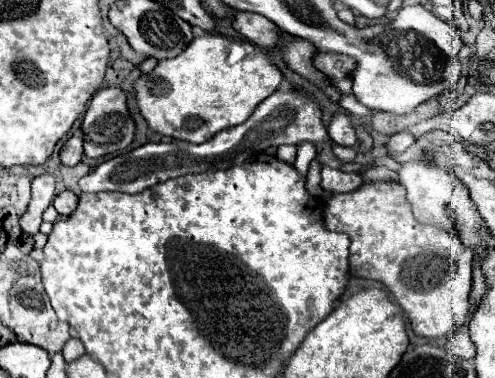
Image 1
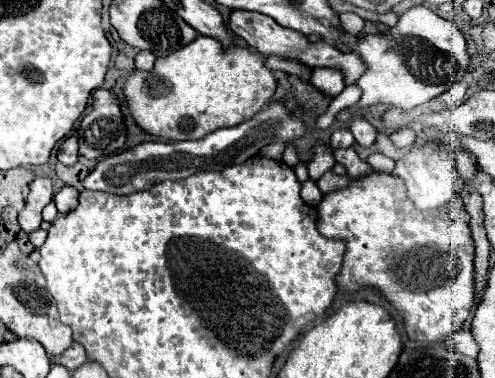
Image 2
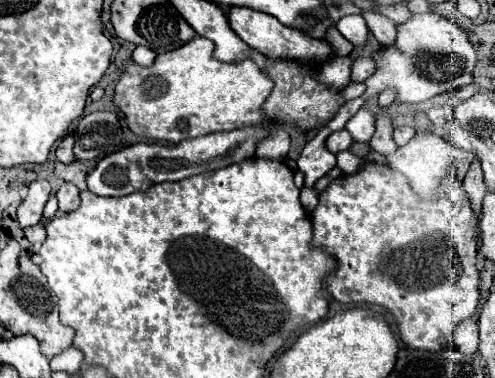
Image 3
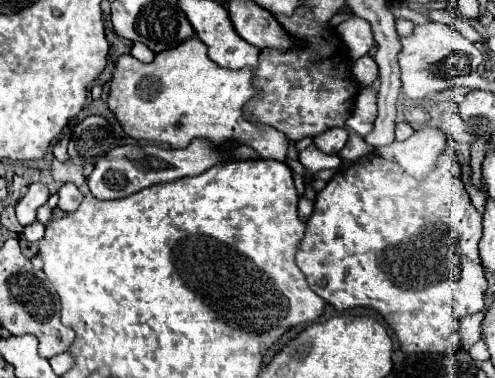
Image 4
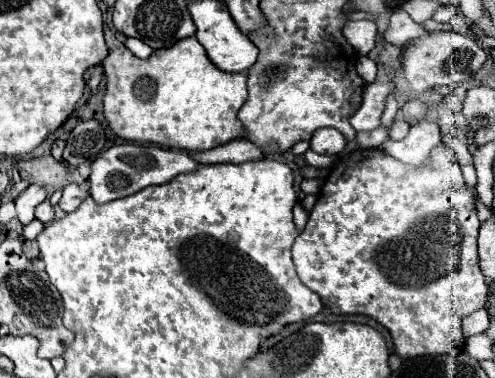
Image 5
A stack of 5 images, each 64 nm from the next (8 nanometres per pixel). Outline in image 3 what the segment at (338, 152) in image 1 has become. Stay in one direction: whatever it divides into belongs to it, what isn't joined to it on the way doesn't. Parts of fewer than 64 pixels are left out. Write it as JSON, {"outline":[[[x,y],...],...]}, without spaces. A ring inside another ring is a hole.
{"outline":[[[349,150],[340,152],[340,157],[337,157],[337,166],[344,174],[357,172],[362,164],[364,164],[364,160],[353,155]]]}

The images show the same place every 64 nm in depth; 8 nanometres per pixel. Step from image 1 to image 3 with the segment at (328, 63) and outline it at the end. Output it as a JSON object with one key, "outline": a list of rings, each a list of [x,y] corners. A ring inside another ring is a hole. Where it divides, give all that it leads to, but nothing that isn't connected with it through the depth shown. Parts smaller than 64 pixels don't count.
{"outline":[[[230,8],[230,14],[228,14],[228,20],[230,20],[230,26],[232,30],[254,50],[262,52],[264,56],[274,56],[274,58],[296,58],[296,60],[320,60],[320,62],[328,62],[334,58],[334,50],[332,46],[326,42],[326,40],[316,40],[300,30],[294,30],[294,28],[288,28],[284,24],[280,24],[276,18],[264,14],[264,12],[258,12],[258,10],[252,10],[252,8]],[[358,56],[352,62],[352,82],[360,82],[362,78],[370,78],[376,72],[376,64],[368,56]]]}

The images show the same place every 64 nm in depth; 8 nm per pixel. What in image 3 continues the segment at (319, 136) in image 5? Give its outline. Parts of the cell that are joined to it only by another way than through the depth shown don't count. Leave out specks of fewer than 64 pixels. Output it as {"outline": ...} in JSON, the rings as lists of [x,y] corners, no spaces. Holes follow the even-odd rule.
{"outline":[[[336,130],[326,138],[326,150],[330,150],[332,154],[338,154],[342,150],[346,150],[352,144],[352,136],[348,130]]]}

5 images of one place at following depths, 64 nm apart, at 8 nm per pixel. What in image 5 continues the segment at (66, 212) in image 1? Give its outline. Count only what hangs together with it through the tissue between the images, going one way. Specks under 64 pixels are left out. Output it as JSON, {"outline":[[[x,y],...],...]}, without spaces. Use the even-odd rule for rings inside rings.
{"outline":[[[68,184],[68,186],[62,190],[62,198],[60,198],[58,206],[60,206],[64,212],[72,212],[72,210],[76,210],[76,208],[82,204],[82,200],[84,200],[86,196],[88,196],[88,192],[80,190],[76,184]]]}

